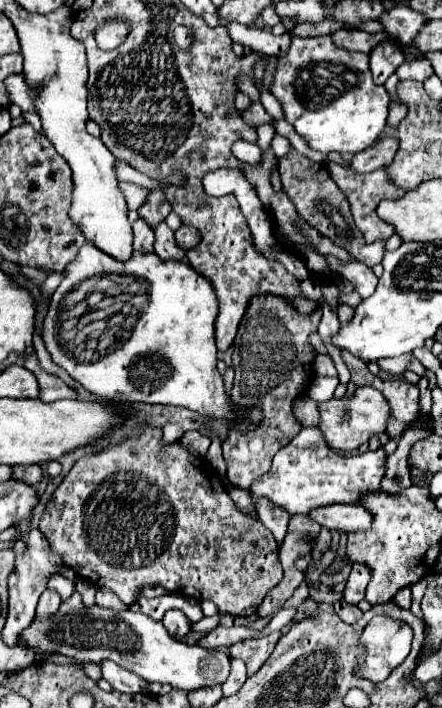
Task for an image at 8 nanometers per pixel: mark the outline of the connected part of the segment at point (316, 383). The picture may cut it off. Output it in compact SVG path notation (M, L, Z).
M314 377L308 390L308 396L318 403L326 402L333 398L339 384L337 377Z

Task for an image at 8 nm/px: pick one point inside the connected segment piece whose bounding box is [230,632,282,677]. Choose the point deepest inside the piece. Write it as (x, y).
(254, 652)

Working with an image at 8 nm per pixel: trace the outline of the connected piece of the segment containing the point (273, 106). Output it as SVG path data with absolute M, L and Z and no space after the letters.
M258 88L258 92L260 92L260 102L264 104L264 108L268 108L268 112L272 112L272 116L284 118L284 116L282 116L282 110L280 110L280 102L270 94L270 90Z

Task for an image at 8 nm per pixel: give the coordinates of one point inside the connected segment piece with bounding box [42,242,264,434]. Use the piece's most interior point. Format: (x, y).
(170, 358)

